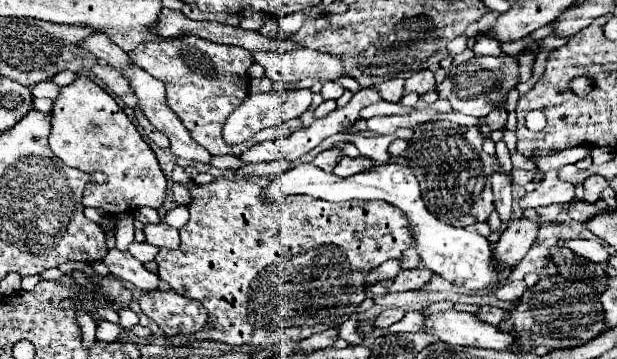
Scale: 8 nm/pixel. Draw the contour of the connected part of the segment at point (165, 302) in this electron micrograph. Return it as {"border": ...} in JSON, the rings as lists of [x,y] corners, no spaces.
{"border":[[[154,290],[140,298],[140,308],[150,316],[166,336],[196,334],[208,322],[208,310],[198,302],[176,294],[174,290]]]}

